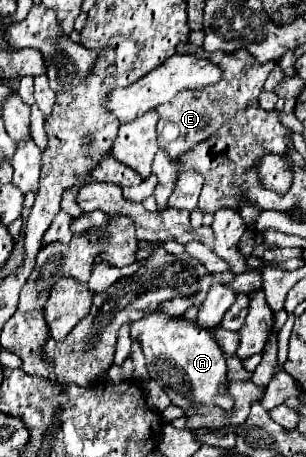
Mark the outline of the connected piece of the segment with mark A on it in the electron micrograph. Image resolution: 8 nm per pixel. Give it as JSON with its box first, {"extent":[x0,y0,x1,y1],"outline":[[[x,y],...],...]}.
{"extent":[130,311,234,411],"outline":[[[164,311],[150,313],[130,326],[132,339],[138,339],[144,351],[150,379],[166,389],[166,395],[174,405],[182,409],[192,409],[198,405],[218,405],[226,411],[232,409],[234,401],[226,391],[226,359],[208,329],[196,327],[186,319],[172,317]]]}

